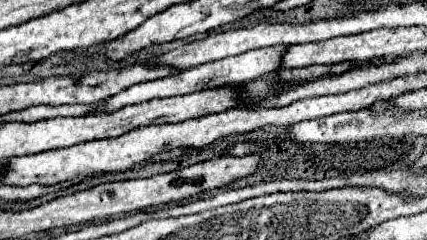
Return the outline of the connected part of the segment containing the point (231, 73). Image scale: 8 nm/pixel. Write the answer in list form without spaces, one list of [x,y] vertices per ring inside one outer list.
[[[277,45],[277,47],[267,47],[267,49],[253,49],[249,53],[241,53],[237,57],[225,57],[225,61],[213,61],[213,63],[205,63],[205,65],[197,65],[193,69],[185,69],[181,73],[163,77],[163,79],[155,79],[155,81],[145,81],[145,83],[137,83],[113,97],[107,97],[93,113],[113,113],[125,105],[135,105],[135,103],[143,103],[149,99],[163,99],[163,97],[175,97],[175,95],[187,95],[187,93],[195,93],[195,91],[205,91],[205,89],[215,89],[221,85],[229,85],[229,83],[247,83],[251,79],[257,79],[265,73],[271,73],[279,67],[281,61],[281,53],[285,51],[285,45]]]

